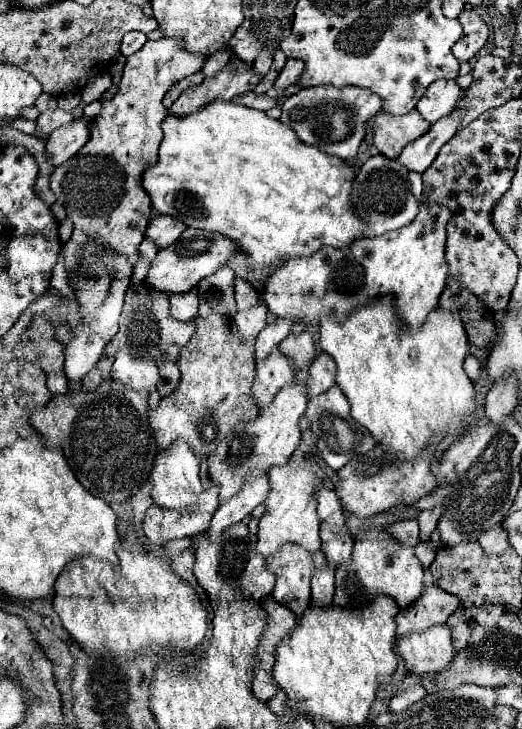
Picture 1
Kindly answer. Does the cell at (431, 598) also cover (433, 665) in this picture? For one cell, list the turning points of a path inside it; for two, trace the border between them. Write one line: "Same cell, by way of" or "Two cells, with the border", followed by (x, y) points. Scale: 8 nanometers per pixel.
Two cells, with the border (396, 636), (406, 636), (415, 632), (422, 632), (423, 630), (427, 630), (427, 628), (430, 628), (431, 626), (446, 623)

